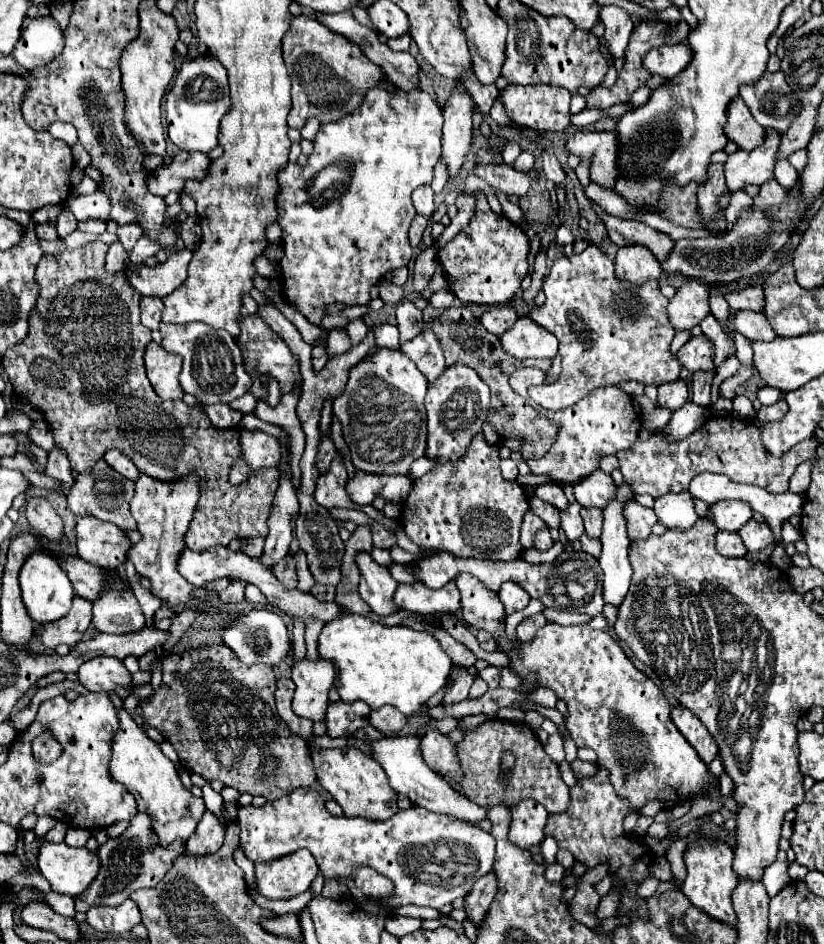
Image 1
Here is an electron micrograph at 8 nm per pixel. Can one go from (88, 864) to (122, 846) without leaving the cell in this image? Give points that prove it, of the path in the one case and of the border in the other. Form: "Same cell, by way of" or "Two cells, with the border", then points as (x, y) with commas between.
Two cells, with the border (75, 898), (77, 895), (84, 893), (99, 874), (101, 858), (97, 850)

